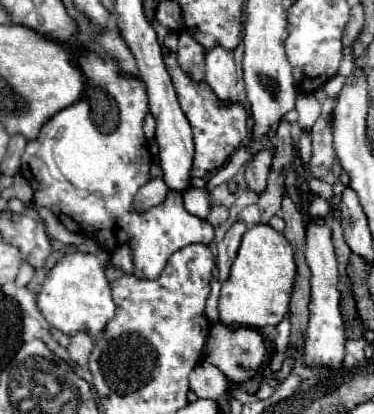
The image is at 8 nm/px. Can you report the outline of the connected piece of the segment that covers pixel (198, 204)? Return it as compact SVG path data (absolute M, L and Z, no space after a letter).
M189 189L189 193L183 197L185 209L203 221L207 221L209 217L209 203L205 195L207 195L205 189Z

